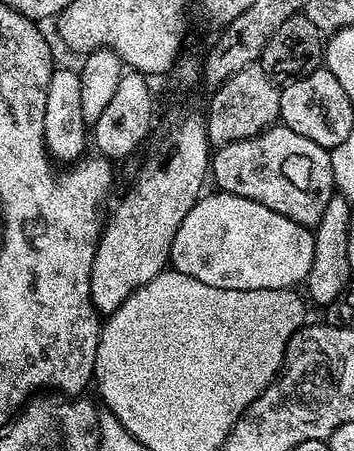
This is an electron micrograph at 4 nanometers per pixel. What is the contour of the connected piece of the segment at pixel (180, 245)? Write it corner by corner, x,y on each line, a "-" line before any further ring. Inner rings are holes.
205,193
197,198
190,208
190,212
186,212
186,220
182,220
178,232
174,232
174,244
168,253
171,269
182,272
194,280
202,280
202,284
210,284
210,288
226,288
227,290
291,290
299,287
305,281
314,261
315,236
313,231
307,226
298,224
294,220
290,220
270,208
266,208
266,204
258,204
254,200
243,198
237,194
215,193

